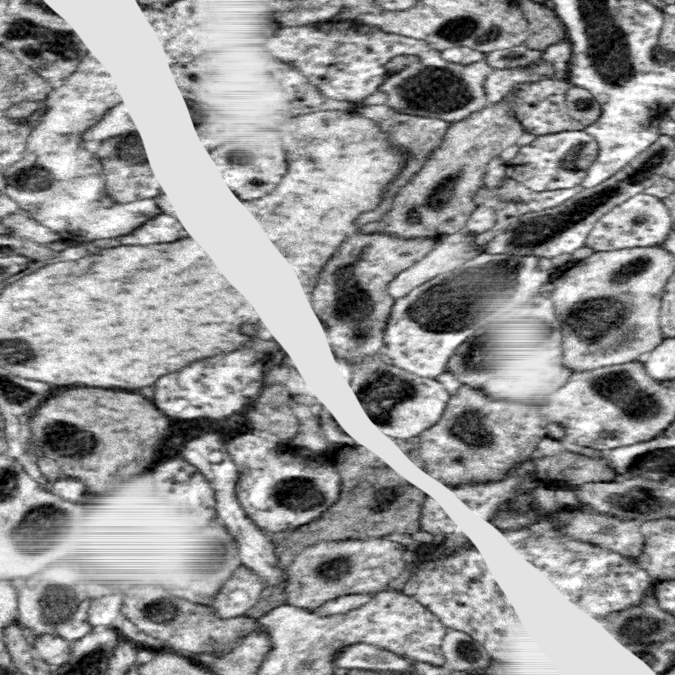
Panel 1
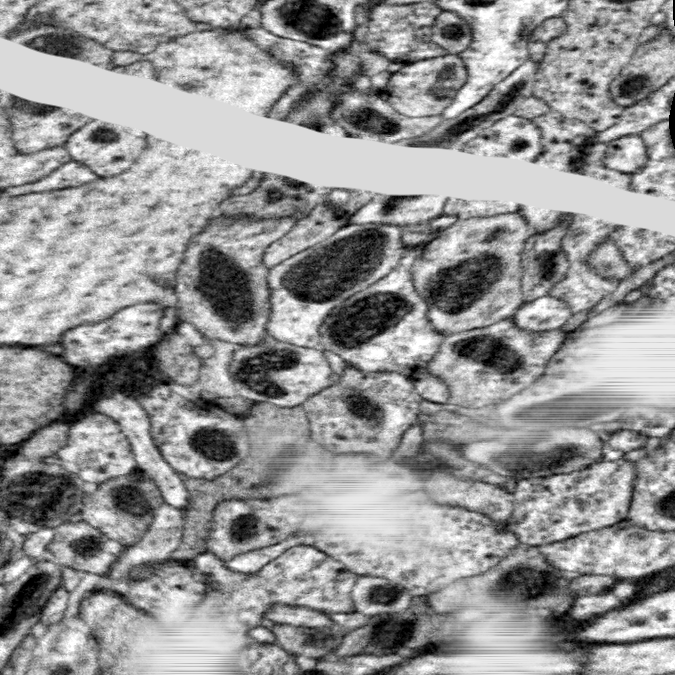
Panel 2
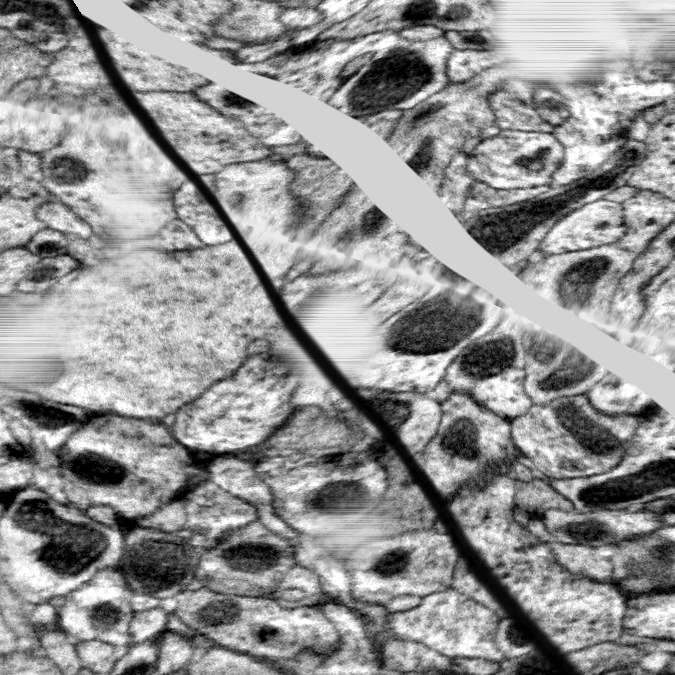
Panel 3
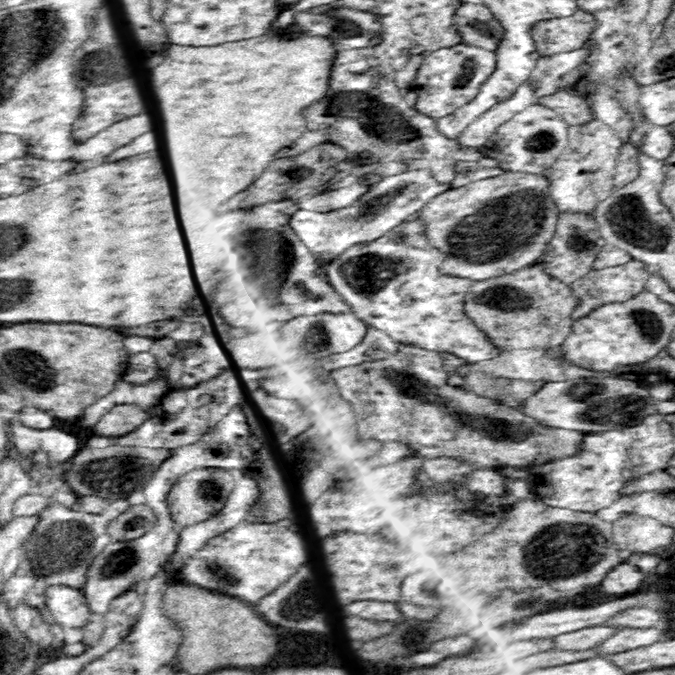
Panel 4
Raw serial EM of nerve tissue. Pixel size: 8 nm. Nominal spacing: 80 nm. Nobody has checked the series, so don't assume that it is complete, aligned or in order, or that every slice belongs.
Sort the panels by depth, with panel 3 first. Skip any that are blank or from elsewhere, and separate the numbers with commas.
3, 1, 2, 4

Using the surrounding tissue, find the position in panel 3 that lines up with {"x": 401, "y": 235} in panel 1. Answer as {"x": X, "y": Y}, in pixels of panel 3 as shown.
{"x": 353, "y": 275}

